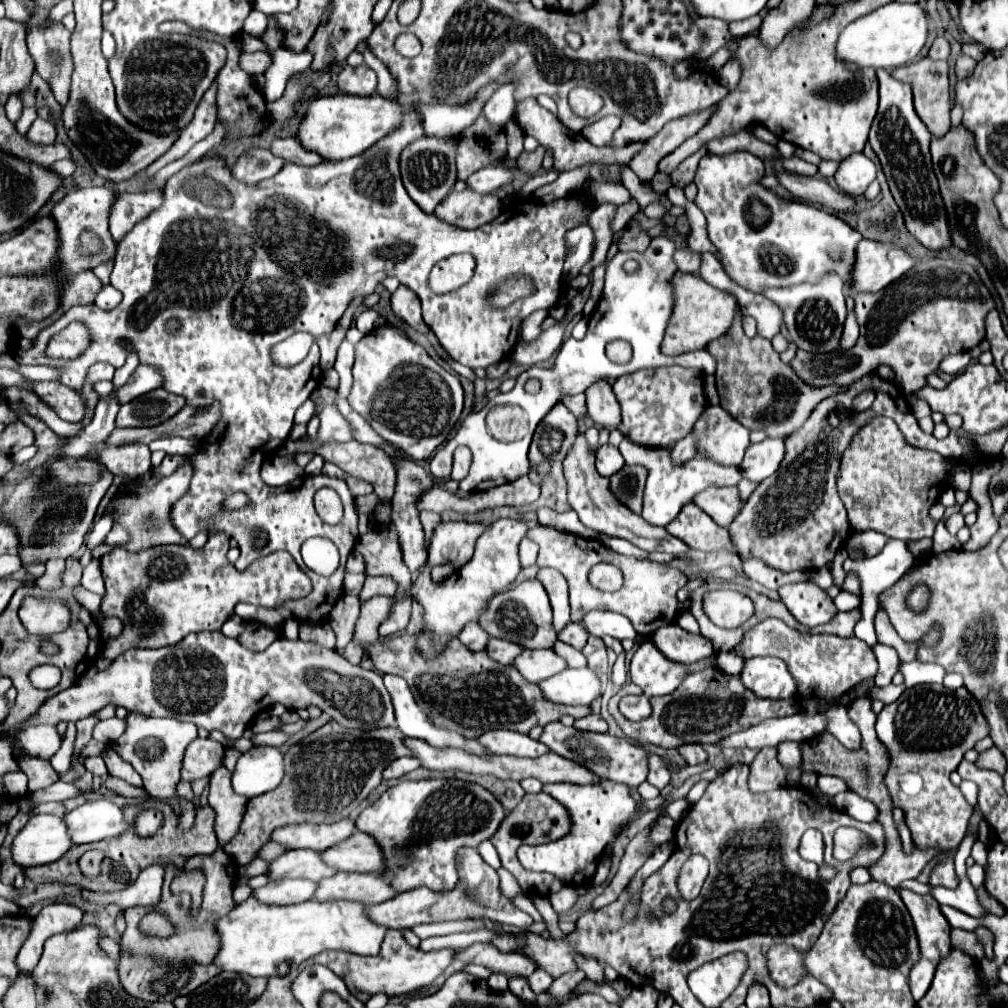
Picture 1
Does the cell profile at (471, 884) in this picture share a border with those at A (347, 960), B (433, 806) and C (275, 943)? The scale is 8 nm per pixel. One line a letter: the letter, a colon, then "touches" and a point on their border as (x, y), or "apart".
A: touches (394, 929)
B: touches (429, 889)
C: touches (371, 920)

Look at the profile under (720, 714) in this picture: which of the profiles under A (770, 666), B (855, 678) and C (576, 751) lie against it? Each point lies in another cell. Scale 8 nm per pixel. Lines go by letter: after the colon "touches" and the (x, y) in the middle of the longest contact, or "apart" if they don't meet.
A: touches (758, 695)
B: touches (797, 705)
C: touches (636, 743)

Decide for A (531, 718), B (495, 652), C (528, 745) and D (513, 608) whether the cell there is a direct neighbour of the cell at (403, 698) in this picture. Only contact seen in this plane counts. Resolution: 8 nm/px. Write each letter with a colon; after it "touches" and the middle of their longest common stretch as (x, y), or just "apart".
A: touches (424, 711)
B: apart
C: touches (483, 746)
D: apart

